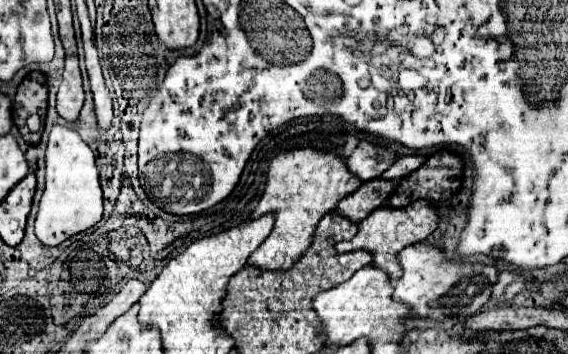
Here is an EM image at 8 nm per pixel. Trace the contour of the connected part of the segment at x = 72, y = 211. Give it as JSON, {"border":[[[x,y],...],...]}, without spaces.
{"border":[[[56,125],[46,149],[46,189],[36,217],[36,237],[44,245],[60,245],[68,237],[94,227],[102,219],[102,189],[92,149],[68,127]]]}

